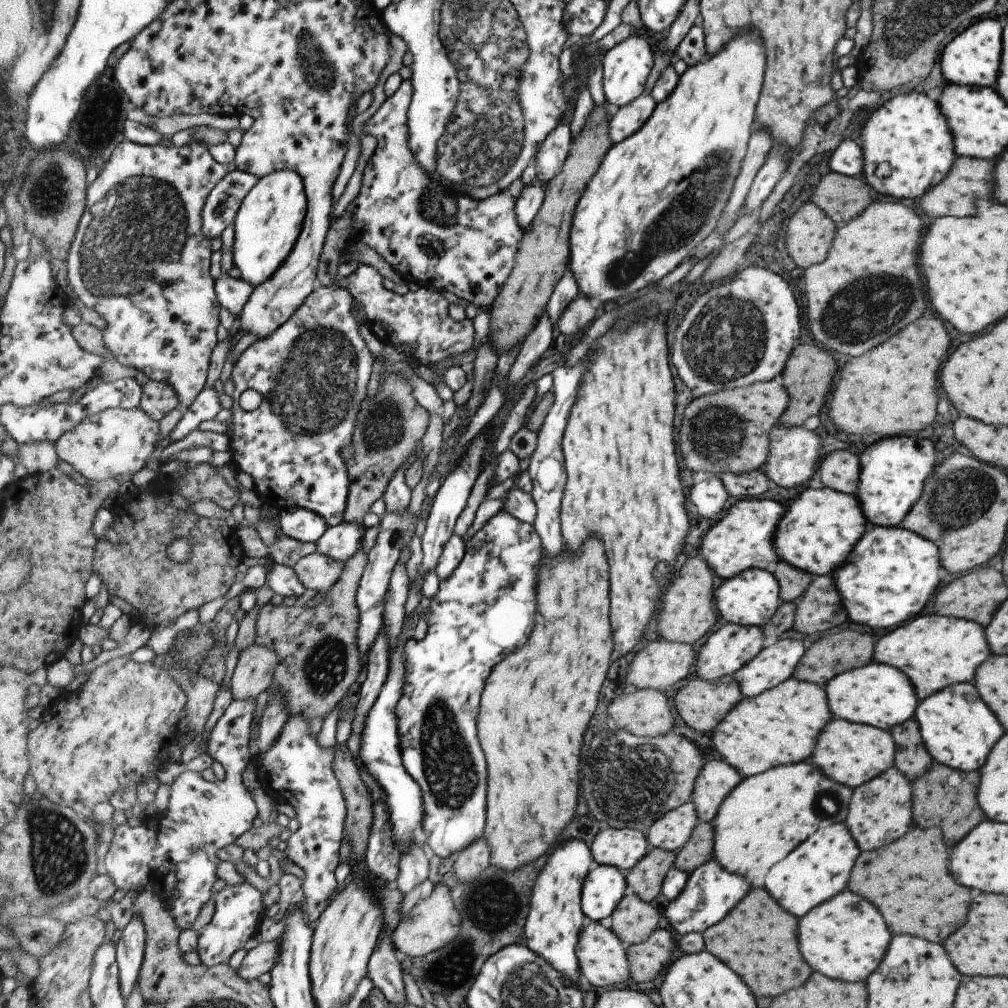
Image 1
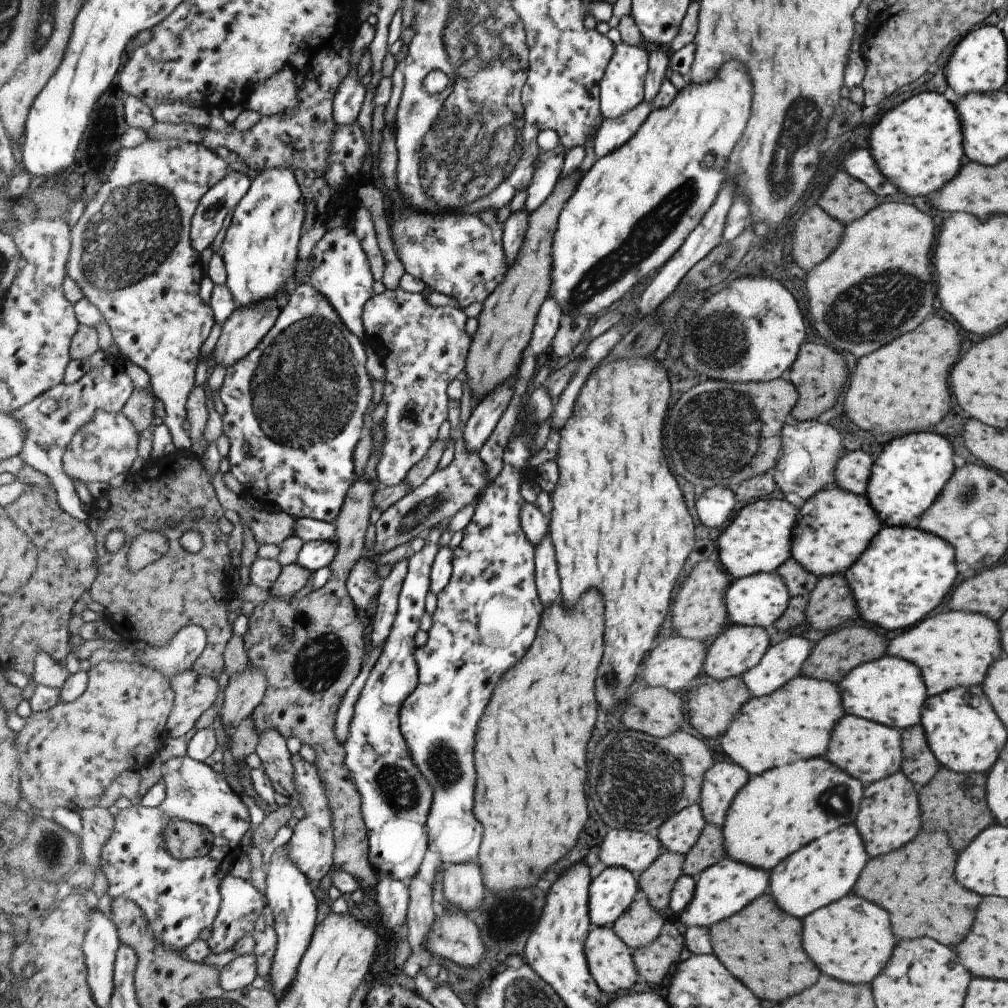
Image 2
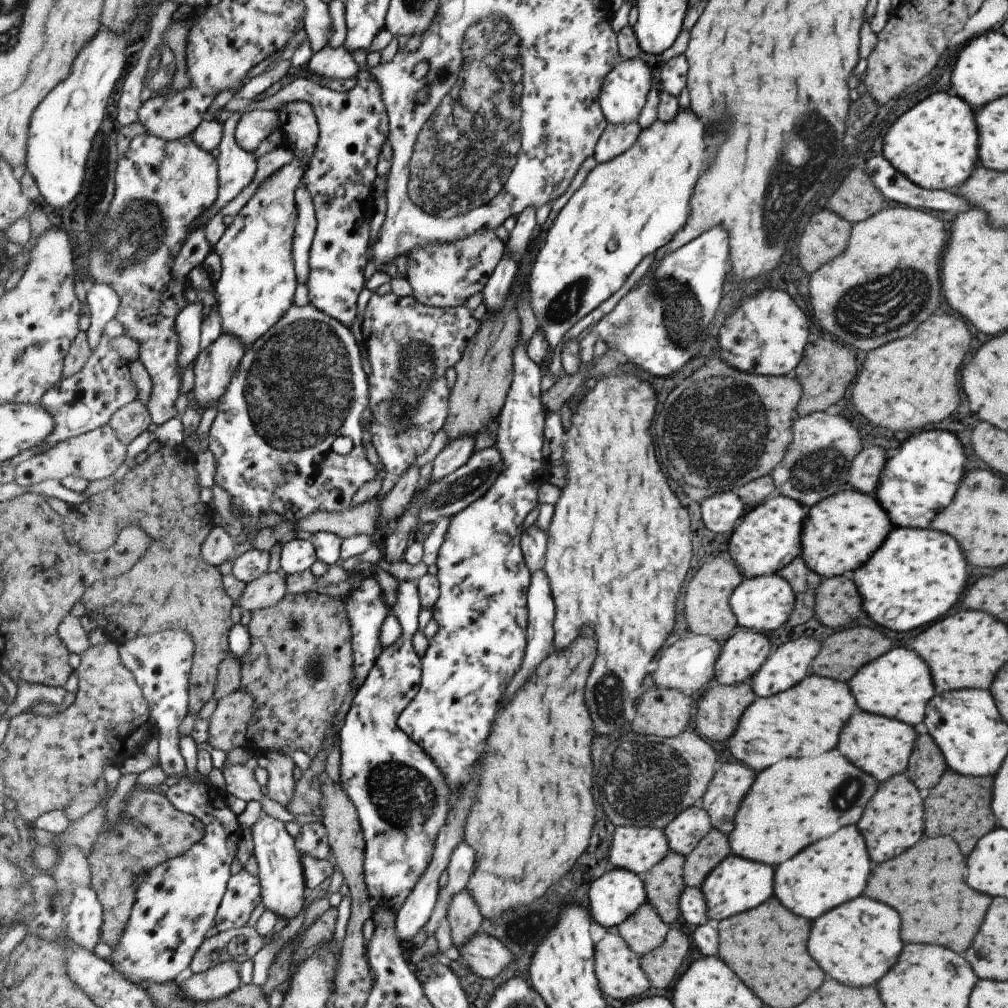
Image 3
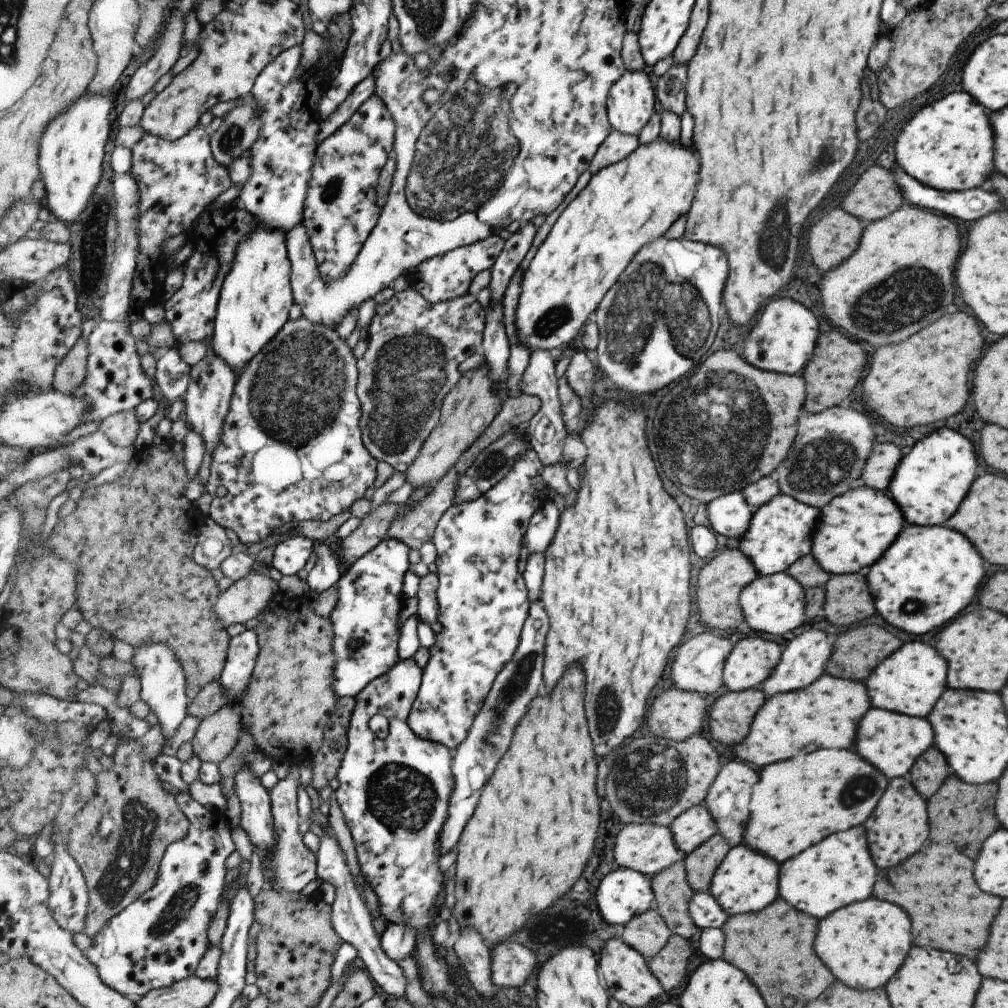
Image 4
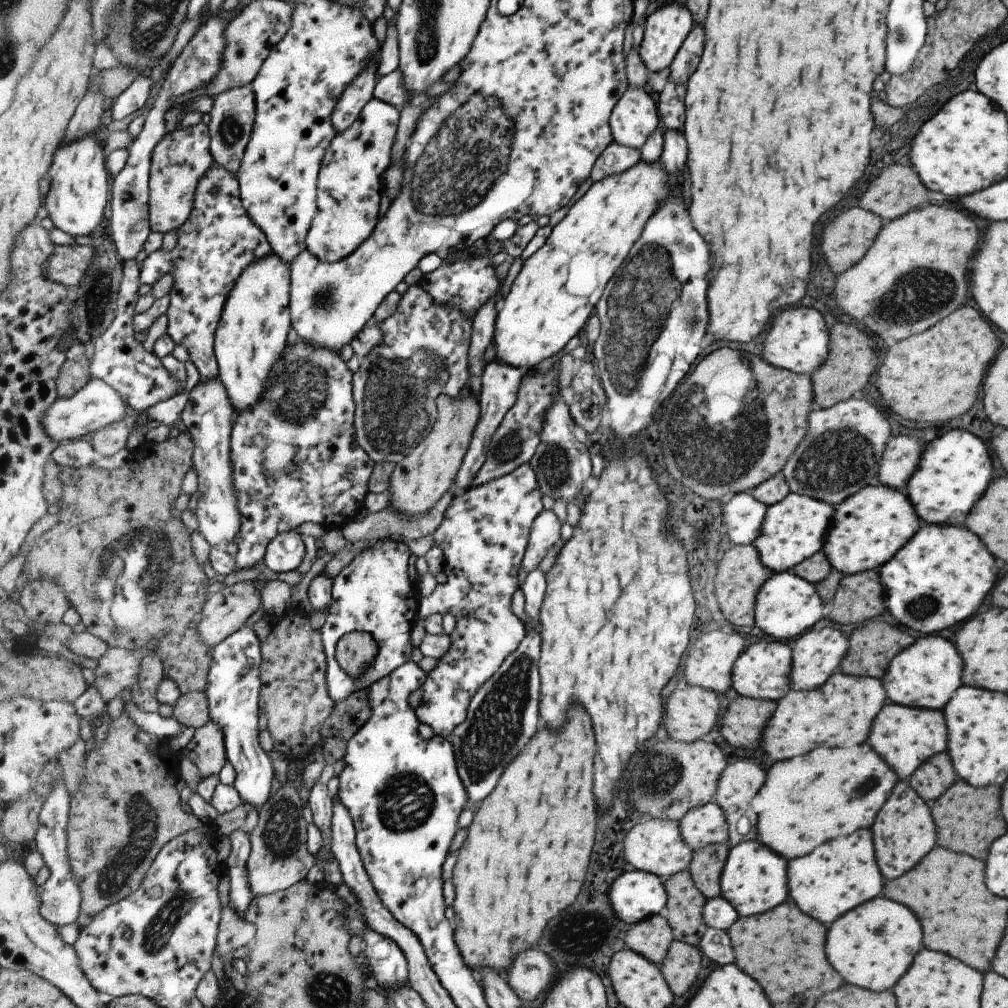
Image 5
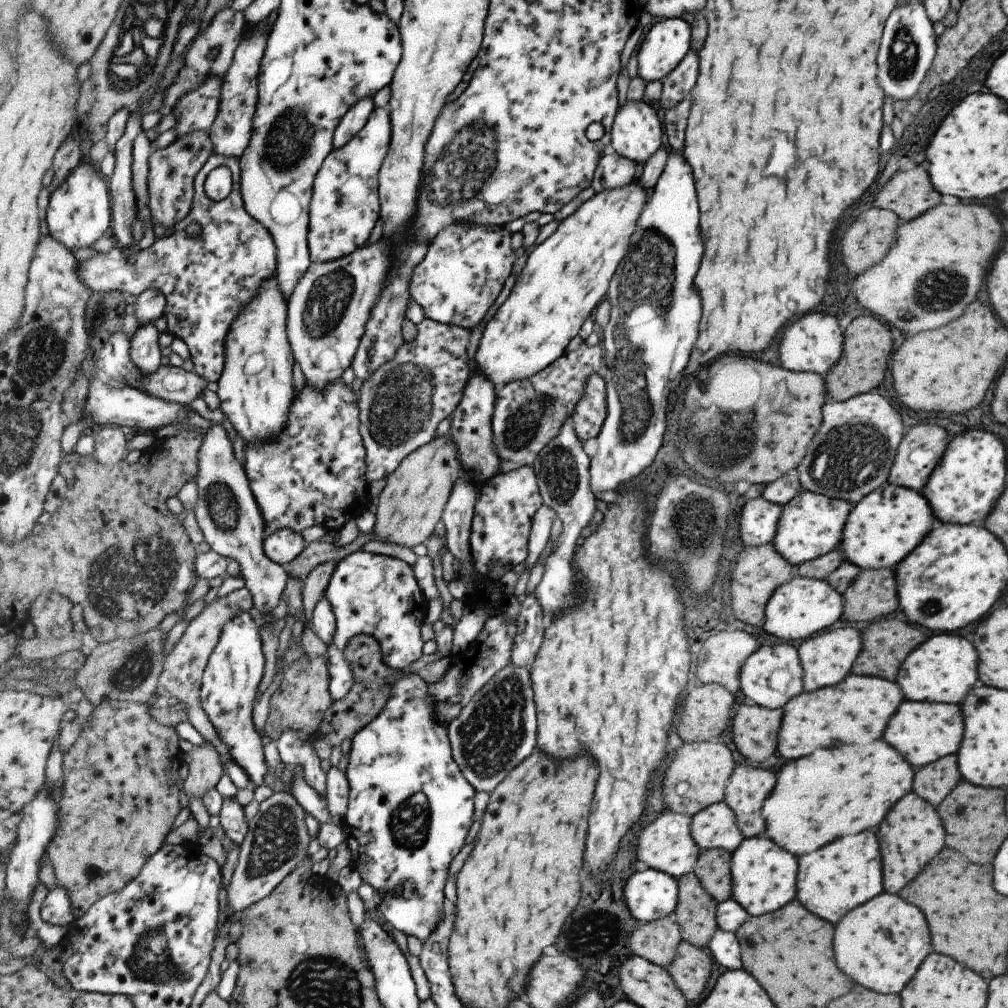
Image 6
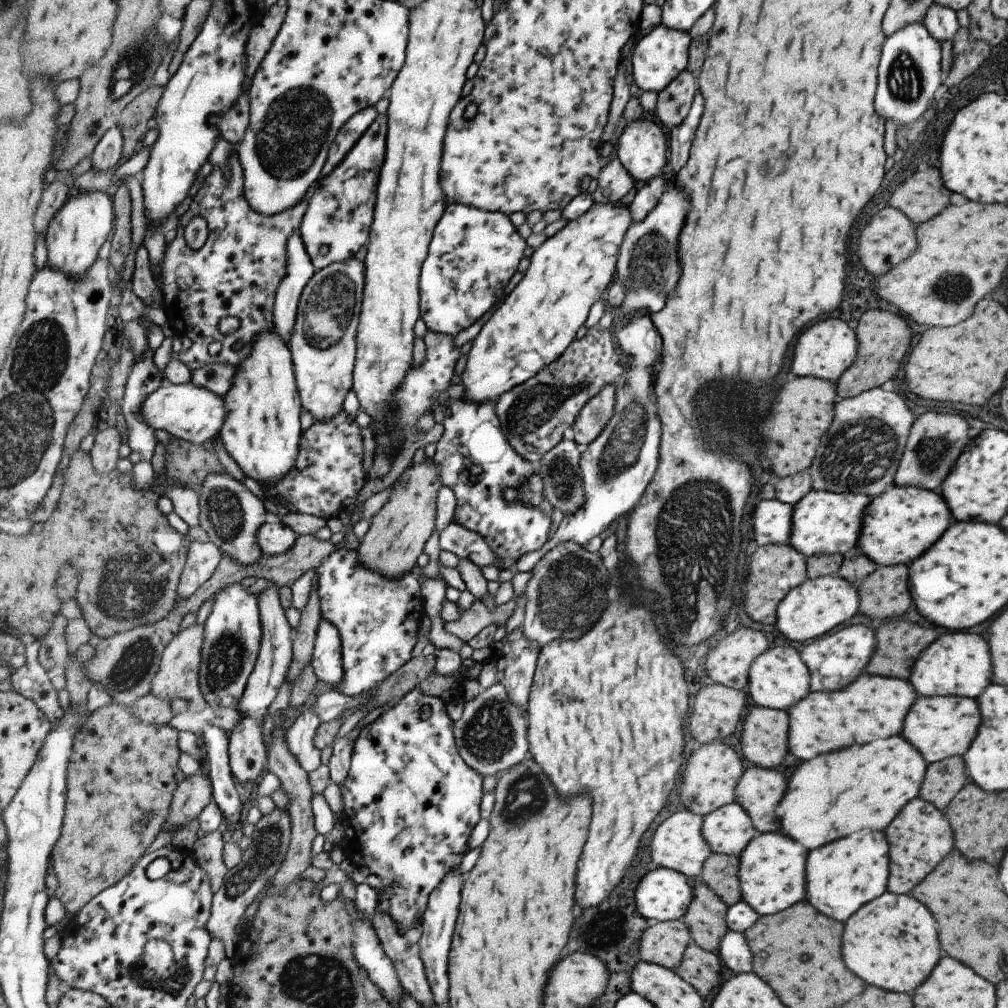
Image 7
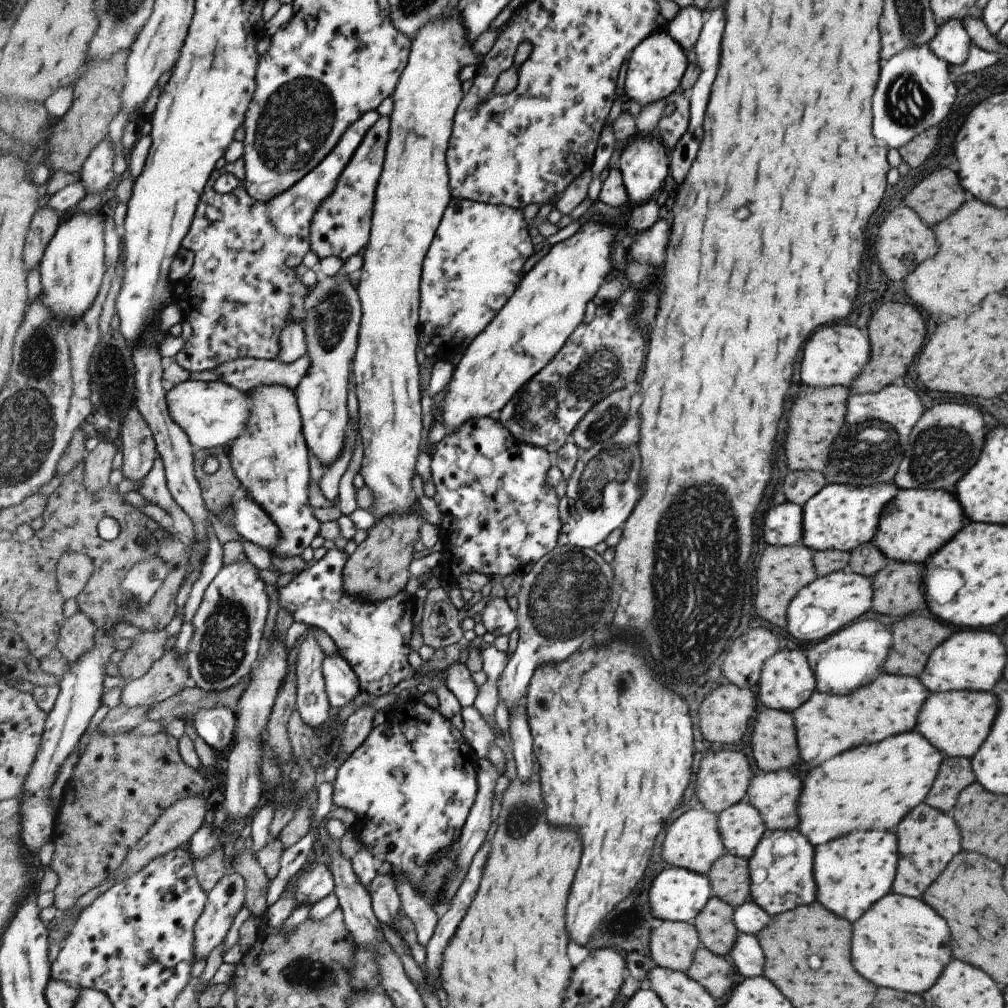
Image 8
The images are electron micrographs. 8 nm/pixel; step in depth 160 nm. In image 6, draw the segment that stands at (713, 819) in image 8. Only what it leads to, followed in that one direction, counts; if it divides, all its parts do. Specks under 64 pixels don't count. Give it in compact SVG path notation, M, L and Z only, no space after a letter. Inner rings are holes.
M668 811L659 815L644 829L637 831L637 858L647 864L649 869L655 869L680 879L686 874L693 873L697 868L701 847L691 834L692 816Z

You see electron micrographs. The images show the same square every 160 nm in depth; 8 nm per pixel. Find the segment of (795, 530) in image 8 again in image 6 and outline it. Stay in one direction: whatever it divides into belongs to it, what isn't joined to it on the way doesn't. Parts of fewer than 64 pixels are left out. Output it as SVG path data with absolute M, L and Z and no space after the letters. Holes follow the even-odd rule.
M759 496L747 499L739 512L739 538L745 547L771 542L778 528L781 506Z

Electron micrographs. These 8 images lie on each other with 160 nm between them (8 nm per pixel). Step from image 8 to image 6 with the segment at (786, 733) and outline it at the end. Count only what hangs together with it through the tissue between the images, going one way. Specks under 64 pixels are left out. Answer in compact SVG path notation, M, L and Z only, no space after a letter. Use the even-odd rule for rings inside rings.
M740 703L735 709L734 717L731 719L731 734L732 741L736 750L753 762L761 762L767 760L773 754L775 748L775 738L777 738L777 728L782 724L782 707L776 709L768 709L767 707L747 706Z

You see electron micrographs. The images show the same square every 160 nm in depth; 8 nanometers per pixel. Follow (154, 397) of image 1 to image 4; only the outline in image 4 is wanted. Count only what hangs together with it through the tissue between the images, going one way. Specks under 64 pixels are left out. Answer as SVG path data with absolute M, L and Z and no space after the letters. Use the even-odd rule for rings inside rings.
M131 409L111 415L99 424L99 428L117 446L129 448L135 446L142 424L136 409Z

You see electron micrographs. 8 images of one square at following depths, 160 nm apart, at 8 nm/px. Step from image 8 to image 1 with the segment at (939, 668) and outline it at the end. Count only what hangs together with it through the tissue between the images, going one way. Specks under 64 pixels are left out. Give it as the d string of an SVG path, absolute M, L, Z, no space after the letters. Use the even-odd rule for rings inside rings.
M873 660L830 678L823 690L832 718L884 731L911 719L919 701L912 684L900 670Z

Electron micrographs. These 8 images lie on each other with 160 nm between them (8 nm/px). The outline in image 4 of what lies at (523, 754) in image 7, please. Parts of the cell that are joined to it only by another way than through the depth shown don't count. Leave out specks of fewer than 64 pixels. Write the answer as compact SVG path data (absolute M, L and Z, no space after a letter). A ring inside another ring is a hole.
M539 601L530 603L530 617L527 618L527 626L522 630L522 642L518 652L505 669L499 673L487 697L486 704L474 726L470 730L470 736L455 750L453 769L455 788L451 793L449 817L447 817L445 829L442 830L441 855L449 854L462 840L462 834L467 823L474 817L482 798L483 791L489 778L493 776L497 764L509 750L511 738L515 734L515 728L519 720L529 712L531 701L541 690L539 686L545 681L544 666L546 662L547 639L550 634L550 614L545 604Z

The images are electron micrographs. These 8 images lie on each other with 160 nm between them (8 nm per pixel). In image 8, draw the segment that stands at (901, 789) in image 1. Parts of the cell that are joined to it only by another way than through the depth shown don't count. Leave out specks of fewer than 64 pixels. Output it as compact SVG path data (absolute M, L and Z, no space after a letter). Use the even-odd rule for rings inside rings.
M924 802L901 818L901 822L895 826L895 838L899 856L891 891L913 898L920 897L921 892L939 876L951 857L961 850L960 834L951 814L939 812Z

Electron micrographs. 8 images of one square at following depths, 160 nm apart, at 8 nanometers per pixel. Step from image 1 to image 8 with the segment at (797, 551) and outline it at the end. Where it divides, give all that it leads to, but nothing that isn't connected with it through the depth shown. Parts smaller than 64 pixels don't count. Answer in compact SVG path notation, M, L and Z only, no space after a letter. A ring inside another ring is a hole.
M898 489L876 524L873 542L887 560L902 563L925 562L963 526L963 512L957 500L945 490Z

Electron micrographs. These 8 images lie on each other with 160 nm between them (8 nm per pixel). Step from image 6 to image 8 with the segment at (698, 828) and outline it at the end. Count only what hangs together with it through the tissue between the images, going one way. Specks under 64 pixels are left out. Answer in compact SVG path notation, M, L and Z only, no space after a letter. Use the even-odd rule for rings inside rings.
M745 801L718 814L718 827L727 854L748 859L766 832L762 815Z

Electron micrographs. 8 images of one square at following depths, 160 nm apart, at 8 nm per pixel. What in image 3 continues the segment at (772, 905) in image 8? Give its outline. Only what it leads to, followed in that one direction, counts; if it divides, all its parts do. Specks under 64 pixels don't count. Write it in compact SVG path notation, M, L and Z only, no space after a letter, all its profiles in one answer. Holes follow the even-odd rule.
M730 854L706 878L701 888L708 904L709 918L713 923L754 909L774 892L774 867Z

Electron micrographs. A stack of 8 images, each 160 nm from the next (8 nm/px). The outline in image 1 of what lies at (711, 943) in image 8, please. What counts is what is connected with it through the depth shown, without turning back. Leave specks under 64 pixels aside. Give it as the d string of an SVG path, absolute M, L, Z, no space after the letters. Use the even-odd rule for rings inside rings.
M651 846L650 852L625 873L628 885L642 899L653 902L662 893L665 877L676 864L676 855L675 851Z

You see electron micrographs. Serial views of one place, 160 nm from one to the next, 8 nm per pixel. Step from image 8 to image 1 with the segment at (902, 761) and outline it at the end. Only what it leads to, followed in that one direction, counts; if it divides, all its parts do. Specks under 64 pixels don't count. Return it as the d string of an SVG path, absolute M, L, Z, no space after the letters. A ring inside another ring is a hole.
M807 762L774 766L761 774L745 777L739 781L739 786L735 786L735 794L731 794L731 798L719 806L714 818L714 858L723 870L739 874L739 877L751 882L753 887L761 886L761 880L769 868L785 858L792 848L823 826L844 822L851 791L848 786L825 778L815 766Z

